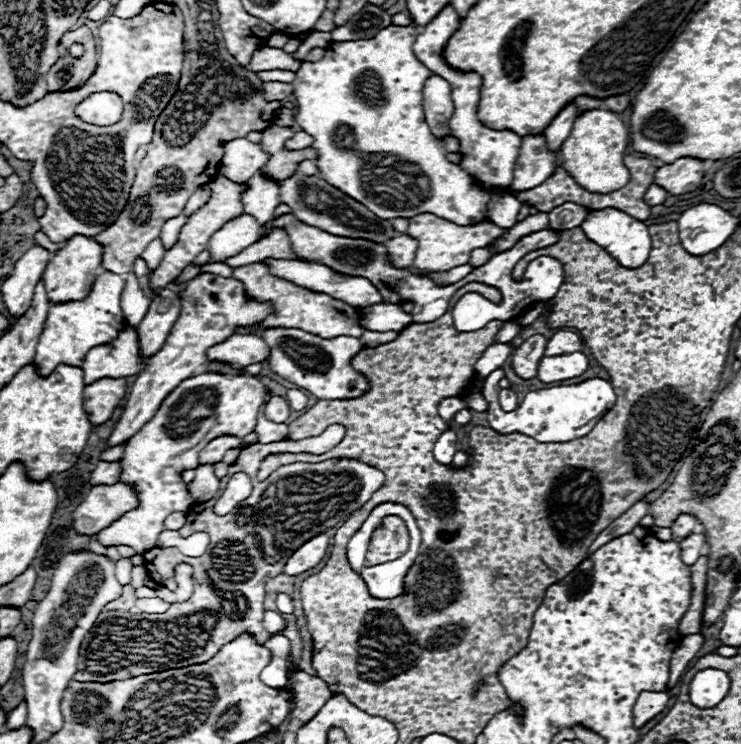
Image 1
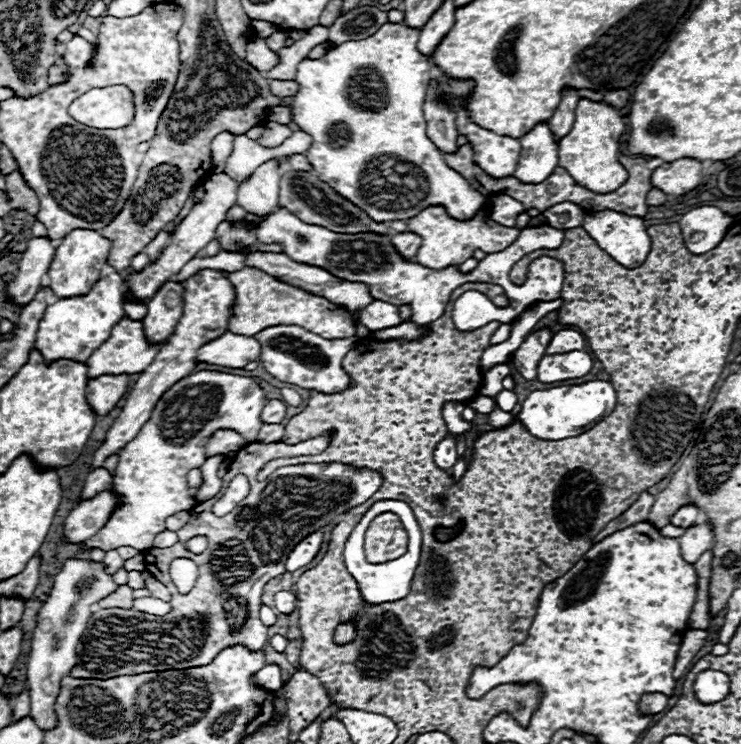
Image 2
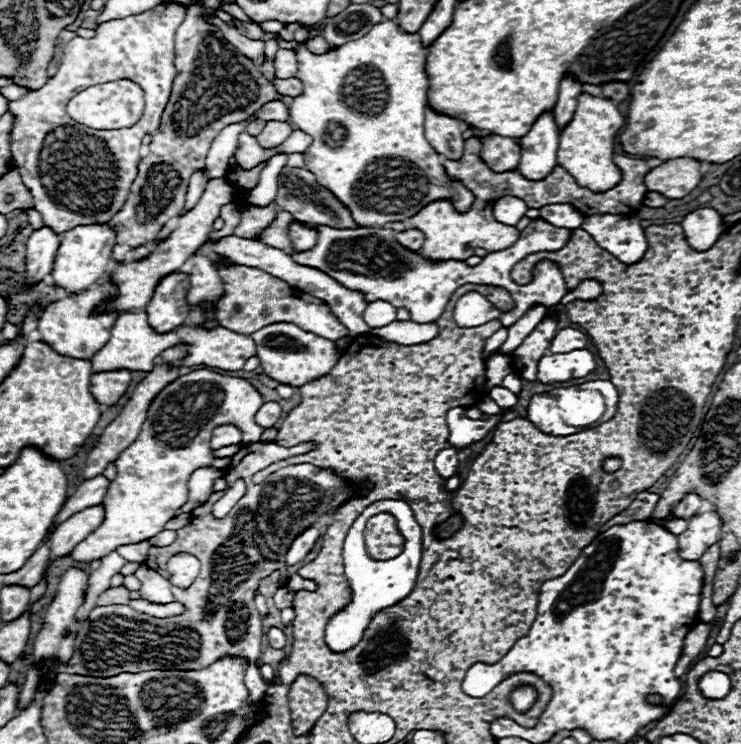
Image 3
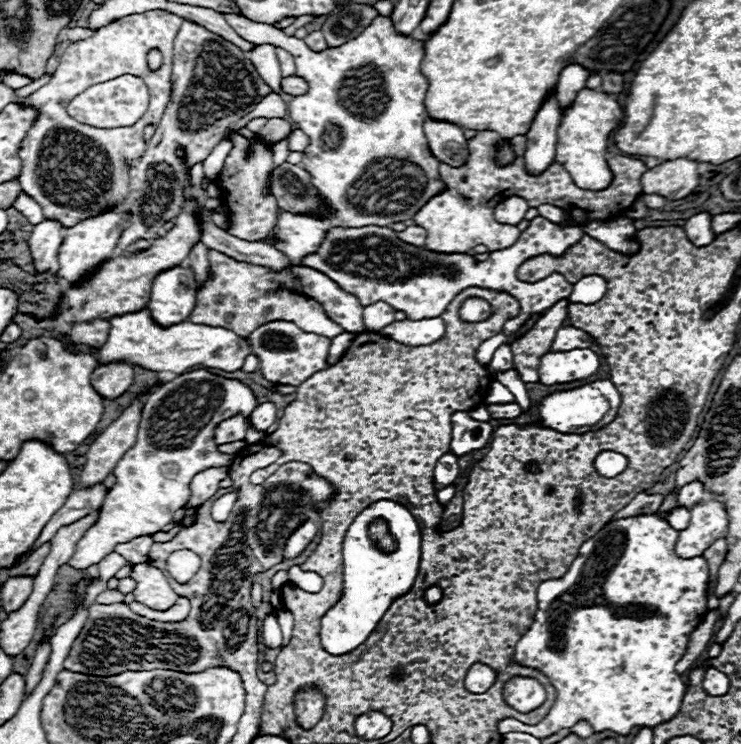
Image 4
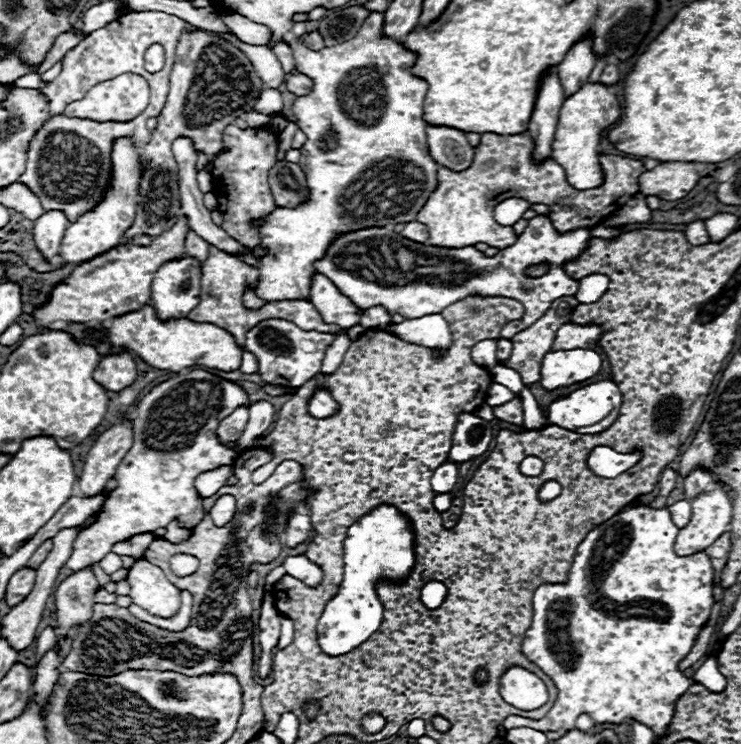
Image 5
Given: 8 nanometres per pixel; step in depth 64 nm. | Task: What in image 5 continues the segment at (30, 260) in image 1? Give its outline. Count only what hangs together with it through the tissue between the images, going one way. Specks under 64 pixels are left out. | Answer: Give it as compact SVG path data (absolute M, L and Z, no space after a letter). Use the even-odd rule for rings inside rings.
M52 210L44 212L36 222L34 222L34 240L38 244L38 250L52 260L58 254L64 230L70 226L66 214L62 210Z

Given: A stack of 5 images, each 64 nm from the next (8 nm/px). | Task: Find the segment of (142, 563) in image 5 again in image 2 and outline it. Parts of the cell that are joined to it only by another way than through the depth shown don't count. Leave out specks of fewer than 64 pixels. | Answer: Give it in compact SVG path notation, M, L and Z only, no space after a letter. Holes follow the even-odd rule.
M142 570L140 572L142 574L142 580L144 580L144 586L150 590L150 594L152 594L152 598L158 598L158 600L164 600L164 602L170 602L172 600L172 594L170 594L170 590L160 582L160 580L156 580L148 570Z

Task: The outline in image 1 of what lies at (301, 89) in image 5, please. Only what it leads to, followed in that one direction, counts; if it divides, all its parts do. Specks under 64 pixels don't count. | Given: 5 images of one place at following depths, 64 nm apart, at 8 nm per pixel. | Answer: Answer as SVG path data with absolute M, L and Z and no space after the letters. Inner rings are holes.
M266 82L264 84L264 96L266 100L284 100L294 92L292 84L280 84L280 82Z

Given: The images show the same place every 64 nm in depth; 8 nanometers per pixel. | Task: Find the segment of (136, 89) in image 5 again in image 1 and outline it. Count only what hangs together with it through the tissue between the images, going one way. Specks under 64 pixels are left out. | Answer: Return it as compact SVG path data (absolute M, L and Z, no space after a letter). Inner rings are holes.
M96 92L84 98L76 108L74 114L96 126L110 126L122 120L124 112L124 102L116 92Z

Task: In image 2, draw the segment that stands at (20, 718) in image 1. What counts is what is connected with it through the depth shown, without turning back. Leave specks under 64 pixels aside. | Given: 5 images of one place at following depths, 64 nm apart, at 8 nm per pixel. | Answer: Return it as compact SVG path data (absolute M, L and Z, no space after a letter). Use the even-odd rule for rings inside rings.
M28 688L22 690L22 694L14 700L12 708L14 708L14 720L18 720L18 718L22 718L22 716L26 716L30 712L30 694L28 694Z

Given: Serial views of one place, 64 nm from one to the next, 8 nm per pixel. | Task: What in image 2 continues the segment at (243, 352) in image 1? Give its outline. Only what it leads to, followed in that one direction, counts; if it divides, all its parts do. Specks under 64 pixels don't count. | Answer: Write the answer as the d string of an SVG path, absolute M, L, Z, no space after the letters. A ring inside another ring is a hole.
M224 332L222 336L206 342L196 360L206 364L216 364L224 368L244 368L248 362L260 356L260 344L252 336L240 336L234 332Z

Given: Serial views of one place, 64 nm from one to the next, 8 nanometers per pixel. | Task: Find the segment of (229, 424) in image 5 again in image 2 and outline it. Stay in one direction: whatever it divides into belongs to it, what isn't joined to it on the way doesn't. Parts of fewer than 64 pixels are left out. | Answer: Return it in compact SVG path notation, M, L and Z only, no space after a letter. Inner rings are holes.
M218 430L212 434L210 442L206 444L206 454L222 454L222 452L238 452L242 446L246 446L246 440L238 436L234 430Z

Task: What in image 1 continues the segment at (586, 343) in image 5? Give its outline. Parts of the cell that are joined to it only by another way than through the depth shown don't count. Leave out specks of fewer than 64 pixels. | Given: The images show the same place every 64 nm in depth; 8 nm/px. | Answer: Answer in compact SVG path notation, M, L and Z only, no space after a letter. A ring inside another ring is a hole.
M560 330L556 332L546 346L546 356L558 356L558 354L566 354L566 352L574 352L574 350L582 350L584 340L580 334L576 332L568 332L568 330Z

